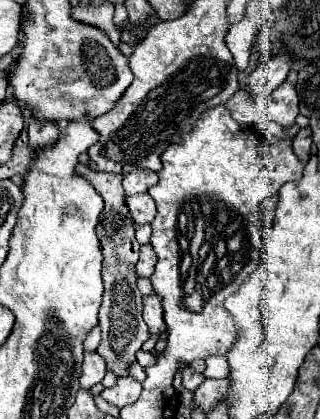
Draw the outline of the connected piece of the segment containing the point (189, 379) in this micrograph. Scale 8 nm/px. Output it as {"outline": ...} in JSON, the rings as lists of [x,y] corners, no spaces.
{"outline":[[[187,366],[187,368],[183,368],[183,386],[187,388],[187,390],[195,390],[203,380],[205,380],[205,376],[203,374],[199,374],[199,372],[195,372],[191,366]]]}

